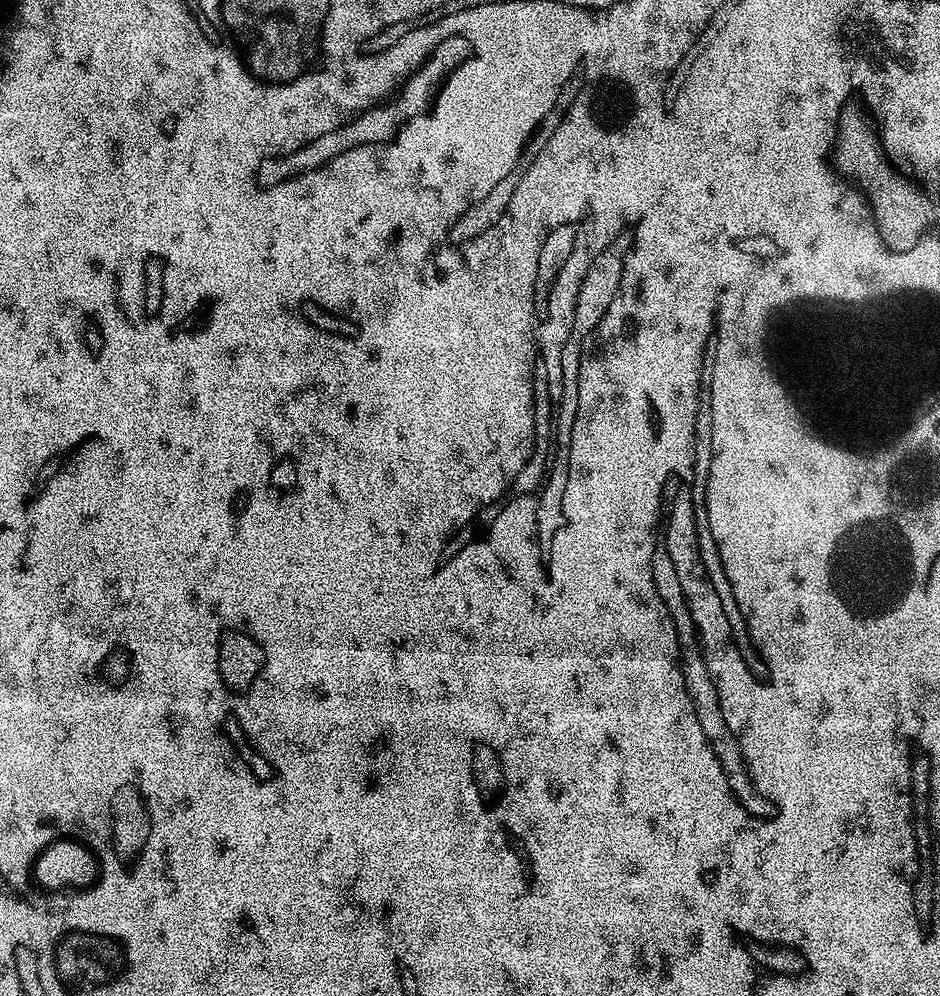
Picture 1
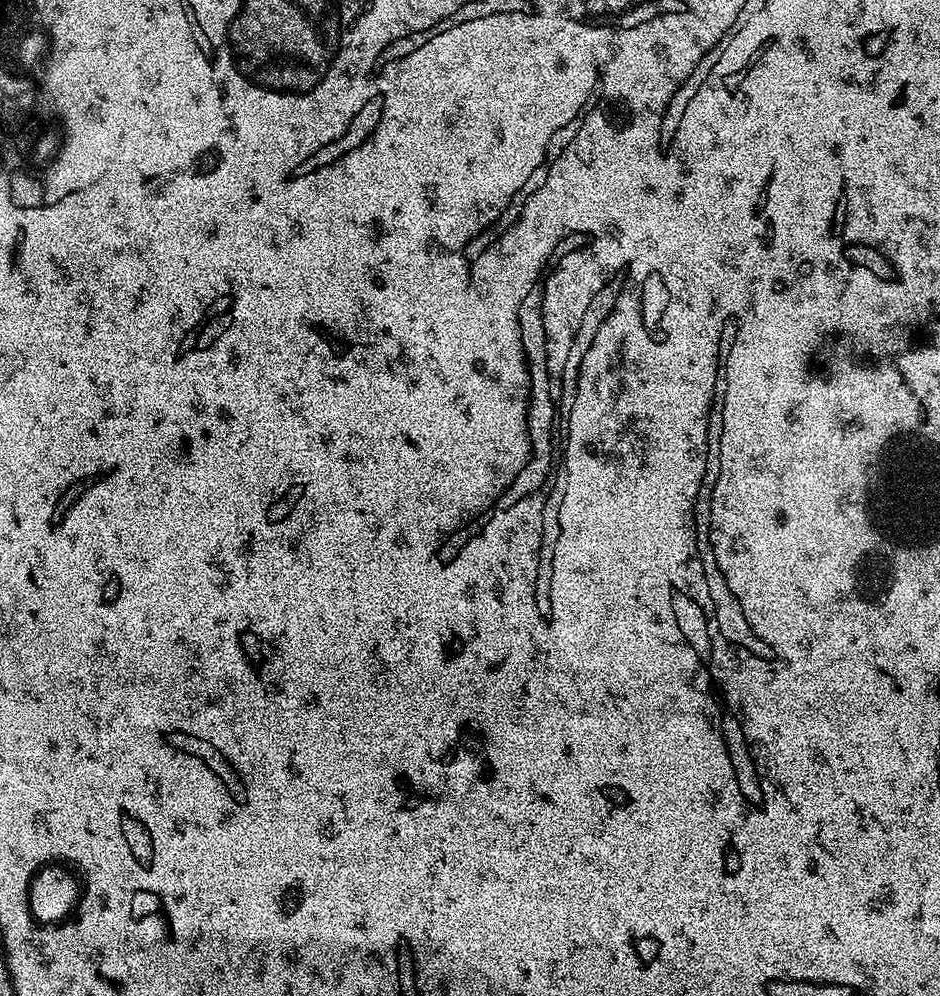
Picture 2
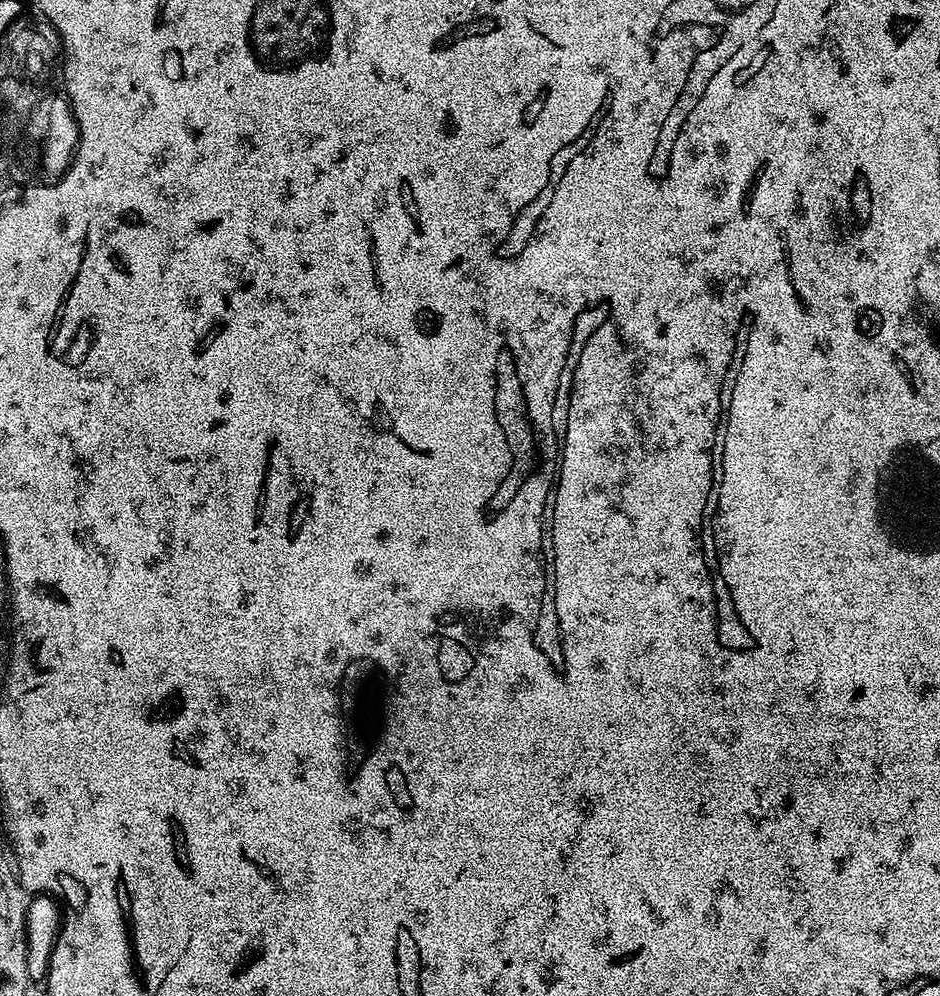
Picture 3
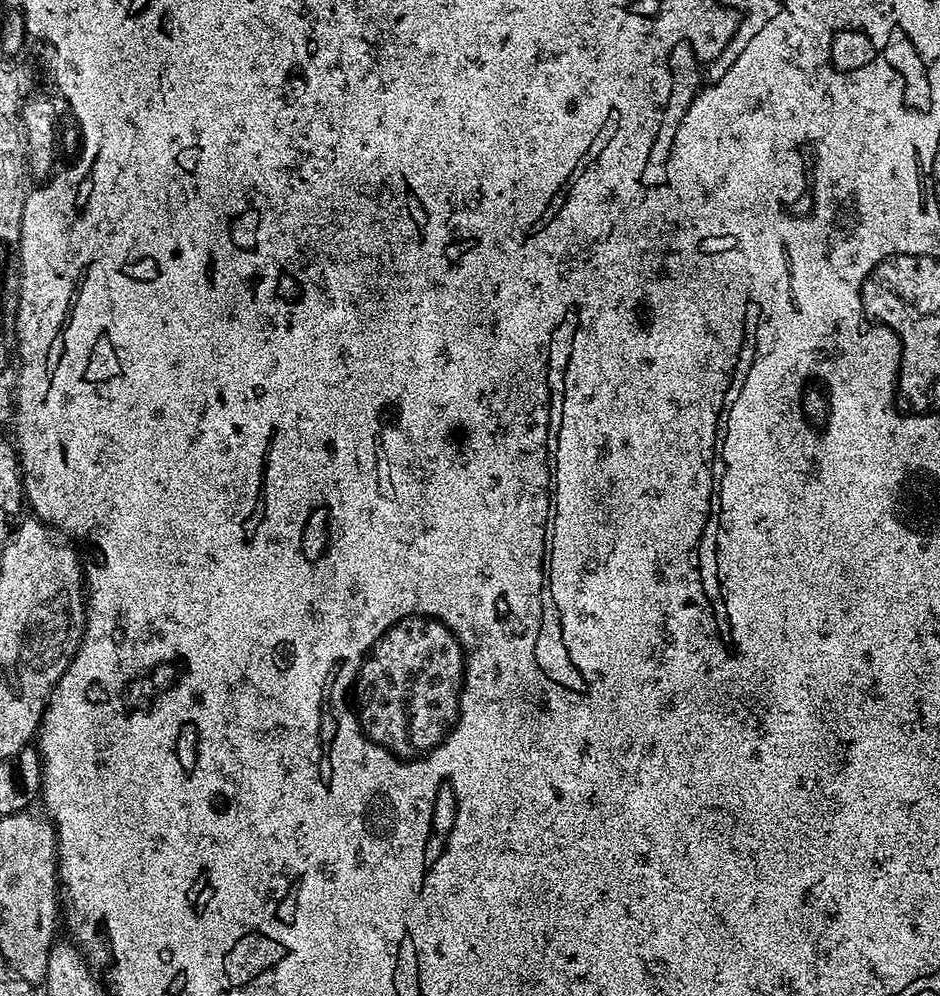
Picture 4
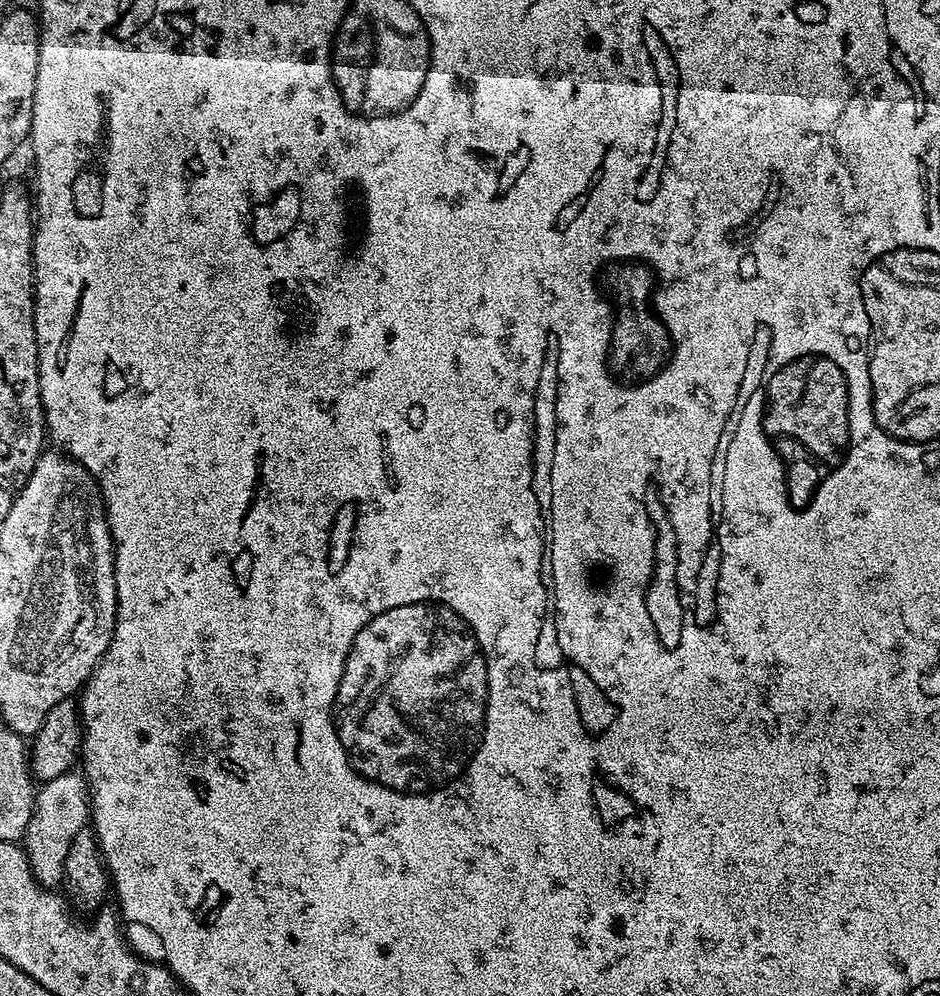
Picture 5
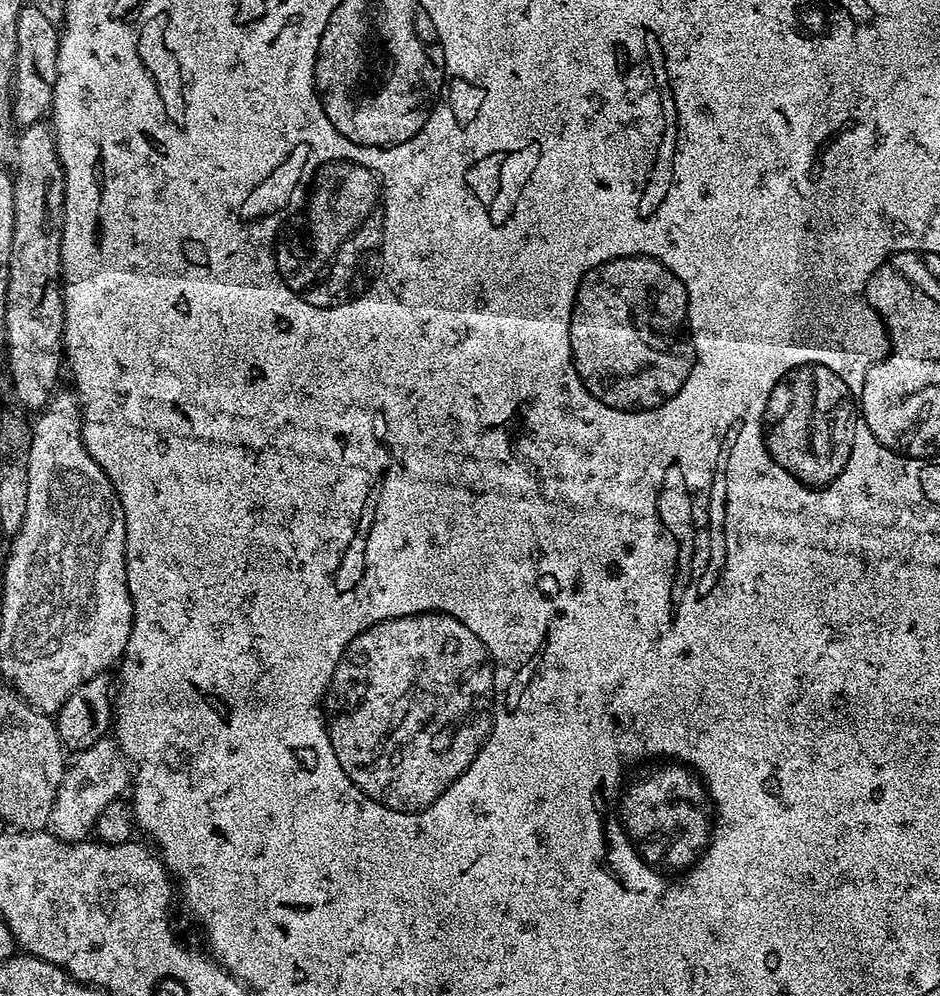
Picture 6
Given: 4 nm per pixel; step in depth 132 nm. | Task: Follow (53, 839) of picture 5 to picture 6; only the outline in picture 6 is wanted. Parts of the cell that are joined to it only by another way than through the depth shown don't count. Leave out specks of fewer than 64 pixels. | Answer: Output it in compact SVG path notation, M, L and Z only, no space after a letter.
M115 739L94 742L86 750L75 753L64 769L64 777L54 798L50 831L57 840L87 840L96 819L106 806L121 799L130 788L130 764Z

